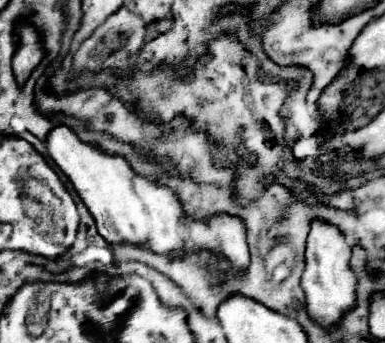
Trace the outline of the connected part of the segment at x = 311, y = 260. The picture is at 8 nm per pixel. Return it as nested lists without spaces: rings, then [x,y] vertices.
[[[313,219],[309,225],[307,247],[305,247],[305,273],[301,277],[301,287],[307,297],[309,315],[323,327],[331,327],[339,317],[355,307],[355,289],[357,277],[349,267],[351,245],[339,227],[329,225],[327,221]]]

